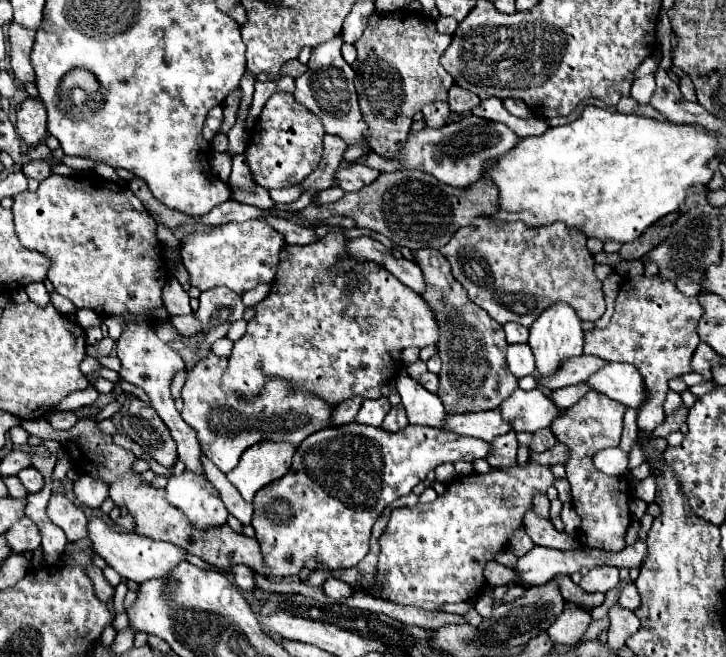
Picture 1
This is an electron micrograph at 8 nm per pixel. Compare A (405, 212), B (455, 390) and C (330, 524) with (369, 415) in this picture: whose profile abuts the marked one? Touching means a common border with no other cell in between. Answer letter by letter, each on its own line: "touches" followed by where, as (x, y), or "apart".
A: apart
B: apart
C: touches (366, 424)

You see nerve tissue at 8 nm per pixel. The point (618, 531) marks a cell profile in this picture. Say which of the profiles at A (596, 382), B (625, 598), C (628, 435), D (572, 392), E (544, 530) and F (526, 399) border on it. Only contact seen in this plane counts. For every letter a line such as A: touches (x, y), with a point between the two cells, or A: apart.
A: touches (609, 397)
B: apart
C: touches (622, 427)
D: touches (576, 401)
E: touches (579, 540)
F: touches (556, 419)

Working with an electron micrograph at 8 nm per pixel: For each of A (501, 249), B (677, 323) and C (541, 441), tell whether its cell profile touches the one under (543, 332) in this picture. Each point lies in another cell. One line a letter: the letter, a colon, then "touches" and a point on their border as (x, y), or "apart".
A: touches (554, 303)
B: touches (583, 342)
C: apart

